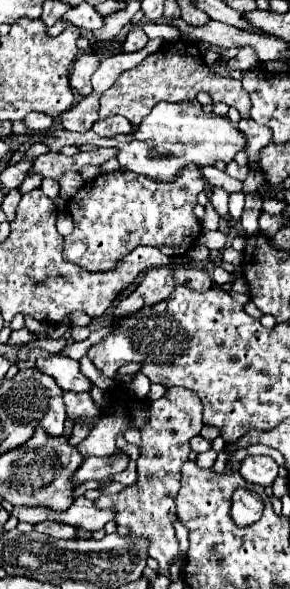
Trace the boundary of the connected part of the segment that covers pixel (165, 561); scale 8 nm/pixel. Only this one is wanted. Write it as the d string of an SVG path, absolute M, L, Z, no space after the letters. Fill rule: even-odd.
M167 388L161 400L145 400L145 404L151 410L151 420L141 430L143 456L139 456L137 460L139 480L135 486L125 488L121 494L103 494L95 504L99 508L115 508L115 522L129 526L133 538L149 538L149 556L157 560L161 570L167 570L175 560L183 560L183 554L179 552L179 542L173 532L173 520L177 518L175 496L179 492L181 466L187 462L187 456L191 452L189 440L197 436L203 428L203 406L199 398L187 388Z

